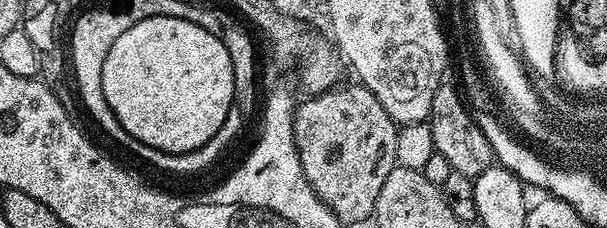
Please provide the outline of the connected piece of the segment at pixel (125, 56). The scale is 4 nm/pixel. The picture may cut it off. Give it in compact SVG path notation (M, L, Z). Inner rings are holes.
M150 17L126 30L106 53L102 88L110 108L127 133L146 146L171 155L187 155L210 141L222 129L222 121L233 114L234 65L226 45L214 33L178 17Z

